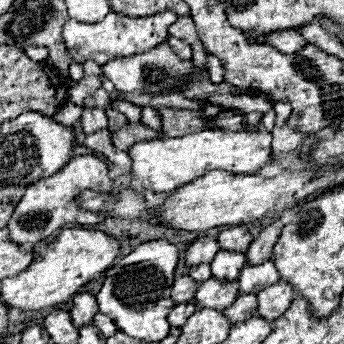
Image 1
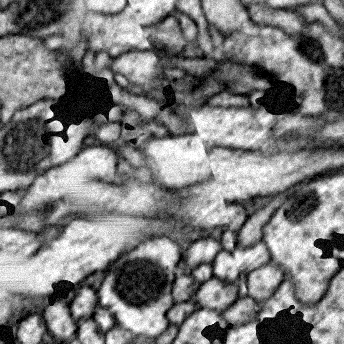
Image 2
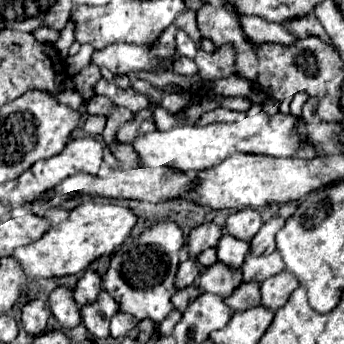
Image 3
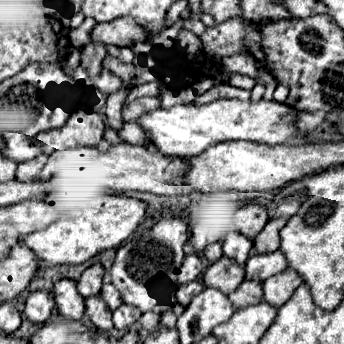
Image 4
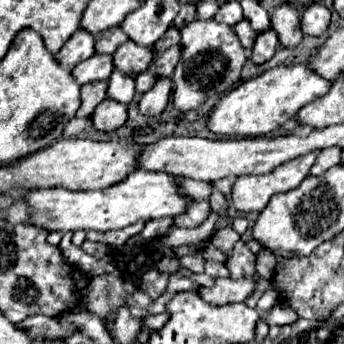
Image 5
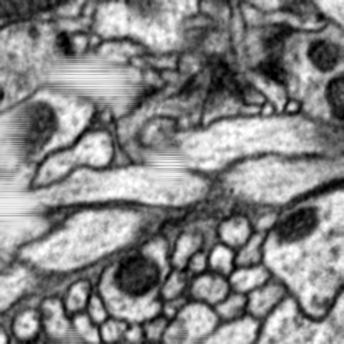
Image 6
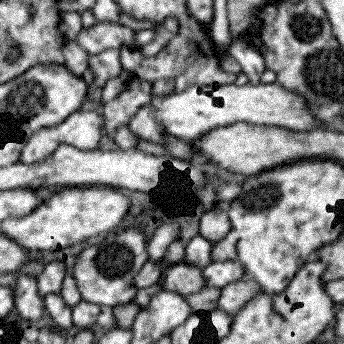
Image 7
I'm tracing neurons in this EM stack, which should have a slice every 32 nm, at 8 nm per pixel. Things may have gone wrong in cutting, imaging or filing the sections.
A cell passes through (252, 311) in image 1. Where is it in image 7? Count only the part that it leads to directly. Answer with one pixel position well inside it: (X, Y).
(206, 301)

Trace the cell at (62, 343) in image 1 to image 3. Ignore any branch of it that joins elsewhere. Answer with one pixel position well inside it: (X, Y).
(62, 301)

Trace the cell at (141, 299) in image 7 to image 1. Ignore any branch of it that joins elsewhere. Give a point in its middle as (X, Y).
(181, 313)

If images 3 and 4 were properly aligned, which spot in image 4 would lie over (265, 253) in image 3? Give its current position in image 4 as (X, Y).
(270, 249)

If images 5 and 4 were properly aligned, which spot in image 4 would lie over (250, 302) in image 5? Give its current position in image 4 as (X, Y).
(90, 20)

